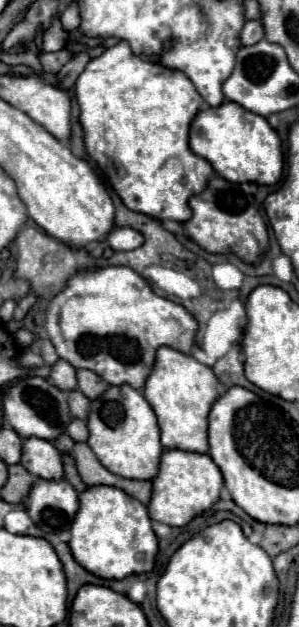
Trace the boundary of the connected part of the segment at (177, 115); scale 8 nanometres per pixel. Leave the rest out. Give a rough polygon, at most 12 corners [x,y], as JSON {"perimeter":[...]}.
{"perimeter":[[127,41],[75,83],[85,149],[123,203],[185,223],[213,167],[203,99]]}

